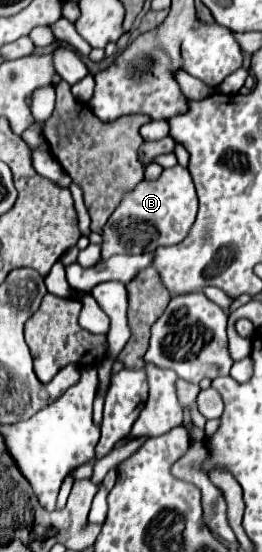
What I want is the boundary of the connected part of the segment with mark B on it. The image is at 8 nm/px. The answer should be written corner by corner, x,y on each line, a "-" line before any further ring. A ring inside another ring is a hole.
175,165
165,169
159,179
143,179
121,197
121,203
103,227
101,259
115,253
151,253
161,245
175,245
185,239
197,215
197,193
189,169

